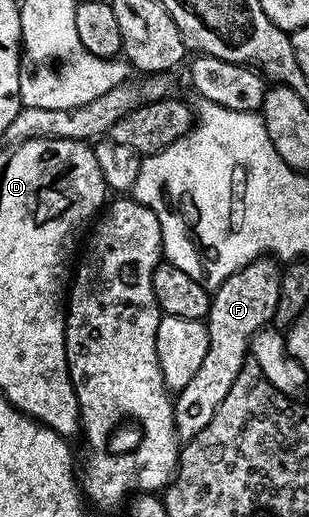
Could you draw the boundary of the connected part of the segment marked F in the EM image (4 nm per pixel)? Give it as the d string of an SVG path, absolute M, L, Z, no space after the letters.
M260 256L235 270L211 295L211 307L205 319L207 351L201 368L193 372L193 380L177 391L173 398L175 407L175 433L180 443L191 441L209 420L213 420L221 400L229 396L229 388L237 372L248 361L251 338L274 319L277 296L281 292L281 266L270 256Z

